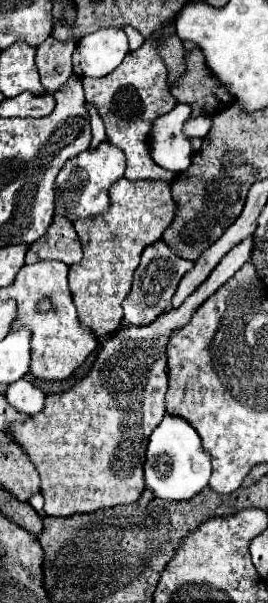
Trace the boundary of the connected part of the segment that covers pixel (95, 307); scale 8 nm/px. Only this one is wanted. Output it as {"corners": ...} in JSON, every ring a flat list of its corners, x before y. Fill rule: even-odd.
{"corners":[[117,180,111,190,111,208,97,216,75,220,73,226,83,244,83,260,69,268,69,288,79,312,79,320,95,332,95,336,107,336,121,324,121,302,129,294,133,270,139,264,139,256,145,246,161,238,165,228,173,220,175,202,171,200,169,182,159,180]]}

